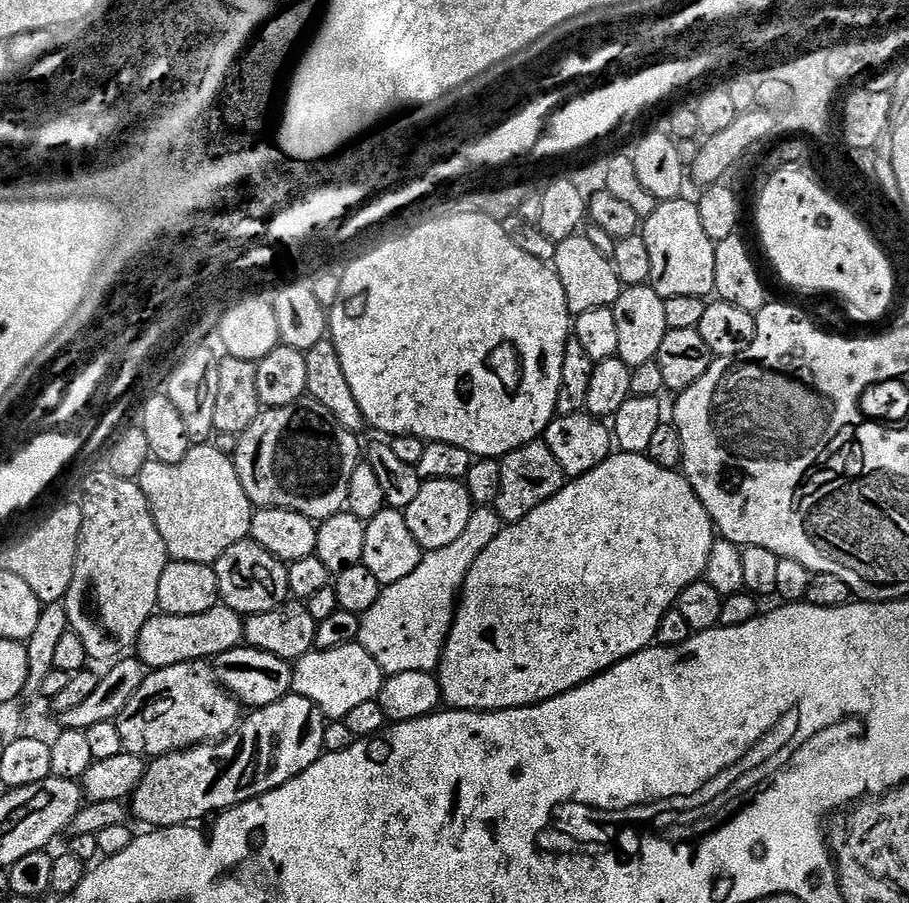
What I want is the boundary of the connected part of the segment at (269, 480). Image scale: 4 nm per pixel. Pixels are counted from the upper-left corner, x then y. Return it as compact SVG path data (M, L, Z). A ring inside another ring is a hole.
M291 404L285 408L264 408L251 426L240 433L234 463L238 478L257 509L281 508L323 522L347 509L350 477L362 462L362 444L360 448L357 433L346 430L323 408L304 407Z

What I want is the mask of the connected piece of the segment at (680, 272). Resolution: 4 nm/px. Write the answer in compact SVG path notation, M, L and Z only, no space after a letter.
M679 198L662 200L657 203L654 214L643 217L642 235L646 242L646 250L650 250L650 287L665 300L670 298L686 298L687 296L711 297L716 291L714 278L714 262L716 261L717 241L712 240L702 227L702 214L699 203Z

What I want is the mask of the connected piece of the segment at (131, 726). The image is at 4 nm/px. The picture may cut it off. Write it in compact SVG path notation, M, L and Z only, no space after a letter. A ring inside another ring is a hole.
M191 660L149 671L115 721L124 751L155 758L222 740L239 726L241 719L240 701L229 696L216 681L213 665L206 660Z

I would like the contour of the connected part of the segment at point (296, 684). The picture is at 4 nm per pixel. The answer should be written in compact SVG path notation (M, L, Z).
M359 643L338 646L334 650L313 650L292 664L292 692L310 698L318 710L329 720L342 720L350 710L362 702L380 699L386 674L378 662Z

